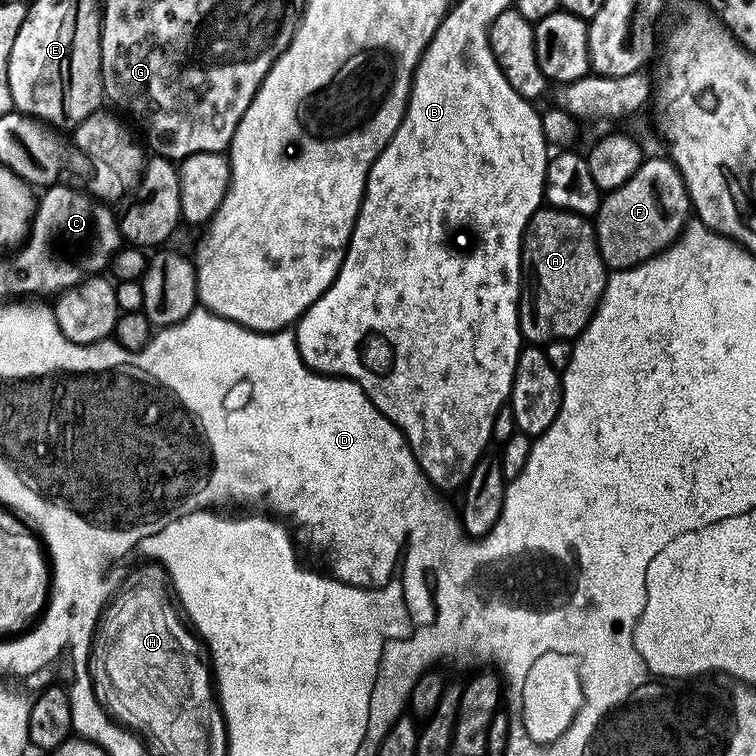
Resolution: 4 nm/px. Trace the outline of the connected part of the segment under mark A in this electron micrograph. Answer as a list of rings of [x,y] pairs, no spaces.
[[[541,206],[526,226],[520,251],[520,271],[520,335],[532,346],[543,346],[552,340],[575,340],[590,322],[604,296],[610,275],[598,250],[595,227],[585,217],[551,206]]]

